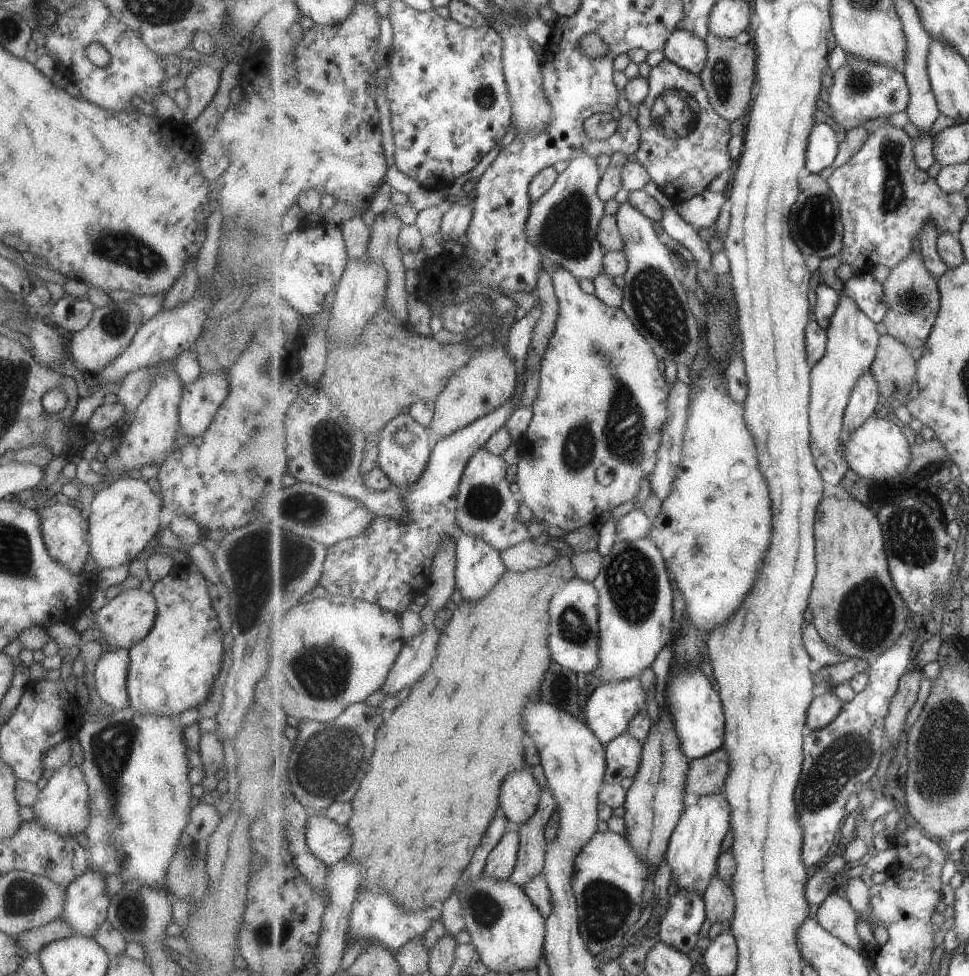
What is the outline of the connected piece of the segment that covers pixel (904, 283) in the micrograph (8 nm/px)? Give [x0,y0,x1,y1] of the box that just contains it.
[882,242,941,349]

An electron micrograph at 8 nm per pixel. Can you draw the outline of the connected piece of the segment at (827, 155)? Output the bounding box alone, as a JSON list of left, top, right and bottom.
[806,123,841,173]

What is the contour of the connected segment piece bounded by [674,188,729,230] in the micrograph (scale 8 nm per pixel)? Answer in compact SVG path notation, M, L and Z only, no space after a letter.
M706 188L701 194L674 207L687 224L699 230L699 228L711 228L721 216L723 205L727 202L729 198L724 193L711 192Z

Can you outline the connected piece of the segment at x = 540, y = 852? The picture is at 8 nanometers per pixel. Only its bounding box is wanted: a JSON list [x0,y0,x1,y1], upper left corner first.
[510,789,557,887]

